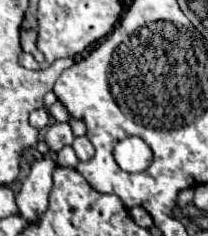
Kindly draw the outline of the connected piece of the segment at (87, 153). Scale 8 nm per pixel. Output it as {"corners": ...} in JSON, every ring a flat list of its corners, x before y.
{"corners":[[77,137,73,141,73,149,75,149,79,161,89,161,93,157,93,153,95,153,95,147,91,145,91,141,87,137]]}

